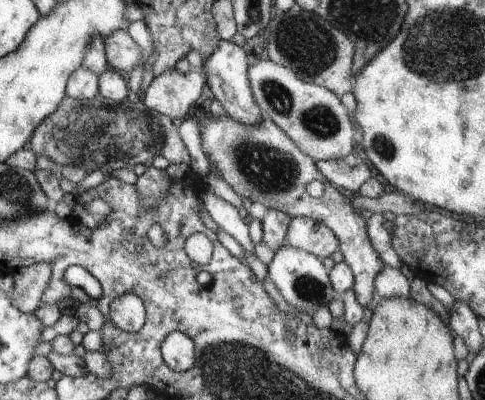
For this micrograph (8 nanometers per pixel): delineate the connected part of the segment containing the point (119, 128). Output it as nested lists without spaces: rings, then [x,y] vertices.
[[[100,94],[92,99],[73,99],[64,97],[57,111],[46,116],[36,128],[31,140],[31,150],[37,157],[45,156],[52,163],[57,163],[59,169],[62,165],[84,165],[88,172],[97,169],[112,172],[124,167],[132,168],[136,164],[148,164],[154,156],[162,156],[169,164],[188,164],[190,156],[184,142],[178,134],[178,123],[166,115],[160,116],[156,111],[150,110],[141,100],[131,102],[123,98],[115,104],[105,100]]]

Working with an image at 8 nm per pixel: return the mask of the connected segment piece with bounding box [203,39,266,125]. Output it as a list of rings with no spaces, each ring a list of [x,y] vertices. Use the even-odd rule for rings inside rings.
[[[221,39],[217,49],[208,58],[203,58],[203,72],[206,75],[208,88],[214,94],[214,98],[220,102],[226,111],[226,115],[251,125],[263,121],[264,116],[261,108],[255,101],[250,81],[248,80],[248,69],[250,64],[246,58],[247,47],[237,46],[232,41]]]

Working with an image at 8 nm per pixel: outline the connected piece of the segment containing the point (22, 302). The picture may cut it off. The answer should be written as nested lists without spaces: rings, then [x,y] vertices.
[[[46,262],[19,268],[12,272],[13,288],[9,297],[11,303],[23,313],[33,313],[40,305],[52,277],[52,266]]]

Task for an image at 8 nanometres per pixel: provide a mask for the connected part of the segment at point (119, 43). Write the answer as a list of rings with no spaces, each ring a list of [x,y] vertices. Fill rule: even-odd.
[[[127,31],[113,32],[103,41],[110,69],[116,69],[126,77],[139,65],[140,47]]]

